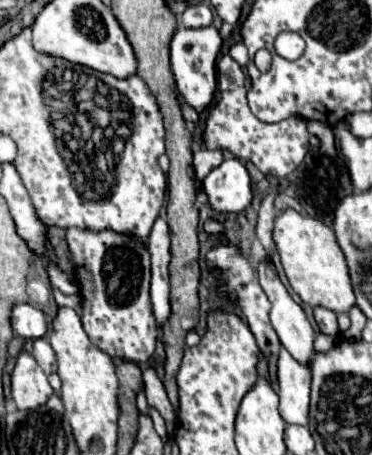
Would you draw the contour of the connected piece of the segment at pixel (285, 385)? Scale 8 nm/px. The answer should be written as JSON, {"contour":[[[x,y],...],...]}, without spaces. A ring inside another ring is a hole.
{"contour":[[[281,348],[277,362],[277,380],[279,380],[279,412],[283,420],[287,424],[307,426],[311,386],[309,366],[297,362],[285,348]]]}

